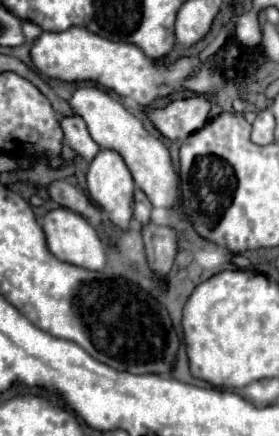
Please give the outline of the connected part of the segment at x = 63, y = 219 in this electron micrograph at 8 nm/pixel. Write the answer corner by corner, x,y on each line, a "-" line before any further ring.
58,207
48,211
42,221
40,221
44,235
46,235
46,245
50,249
50,253
54,257
58,257
60,261
72,263
76,267
84,267
90,271
100,271
106,263
106,253
104,253
104,245
96,233
96,229
78,213
66,209
66,207

